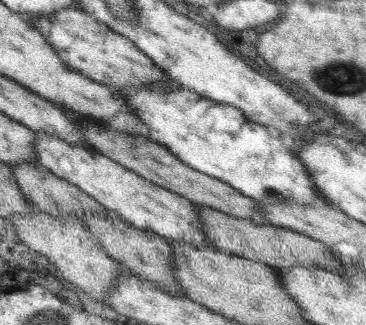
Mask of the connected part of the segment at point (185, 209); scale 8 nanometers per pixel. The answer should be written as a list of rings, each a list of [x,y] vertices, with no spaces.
[[[34,131],[33,155],[53,175],[79,187],[100,206],[112,211],[128,224],[140,230],[152,230],[167,241],[176,240],[193,246],[208,244],[200,225],[200,217],[195,213],[194,205],[189,199],[139,177],[134,171],[98,151],[85,149],[79,144],[69,145],[54,134]]]

